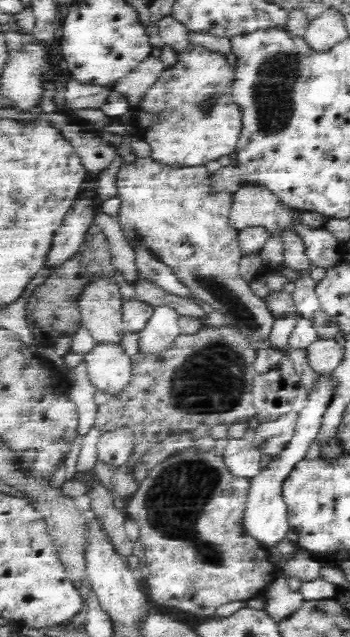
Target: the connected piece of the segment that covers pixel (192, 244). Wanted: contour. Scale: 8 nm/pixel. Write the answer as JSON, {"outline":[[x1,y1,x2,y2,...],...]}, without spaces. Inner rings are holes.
{"outline":[[138,158,132,163,123,161,120,169,118,219,126,238,141,236,144,246,173,269,191,296,219,311,226,324,237,327,252,346,269,340,276,317,239,274,238,232,226,222,233,197,209,194,211,174,205,166,163,167,151,158]]}

